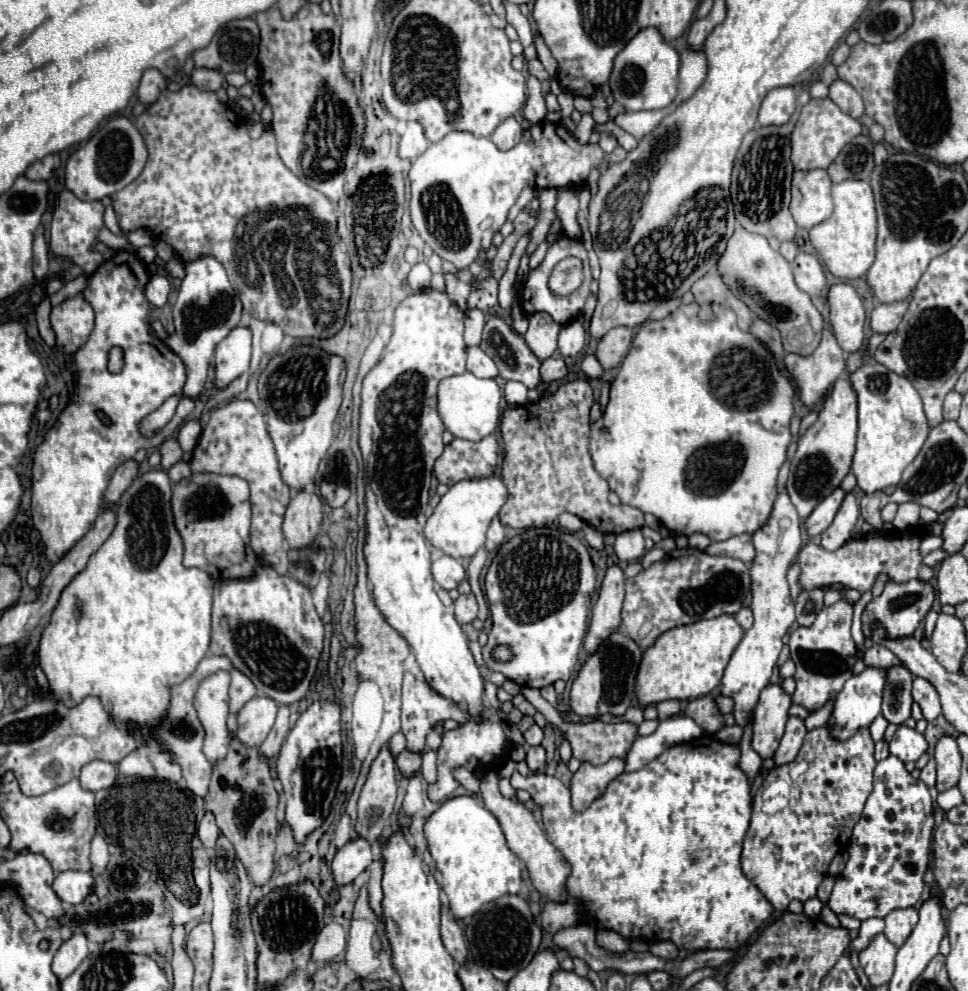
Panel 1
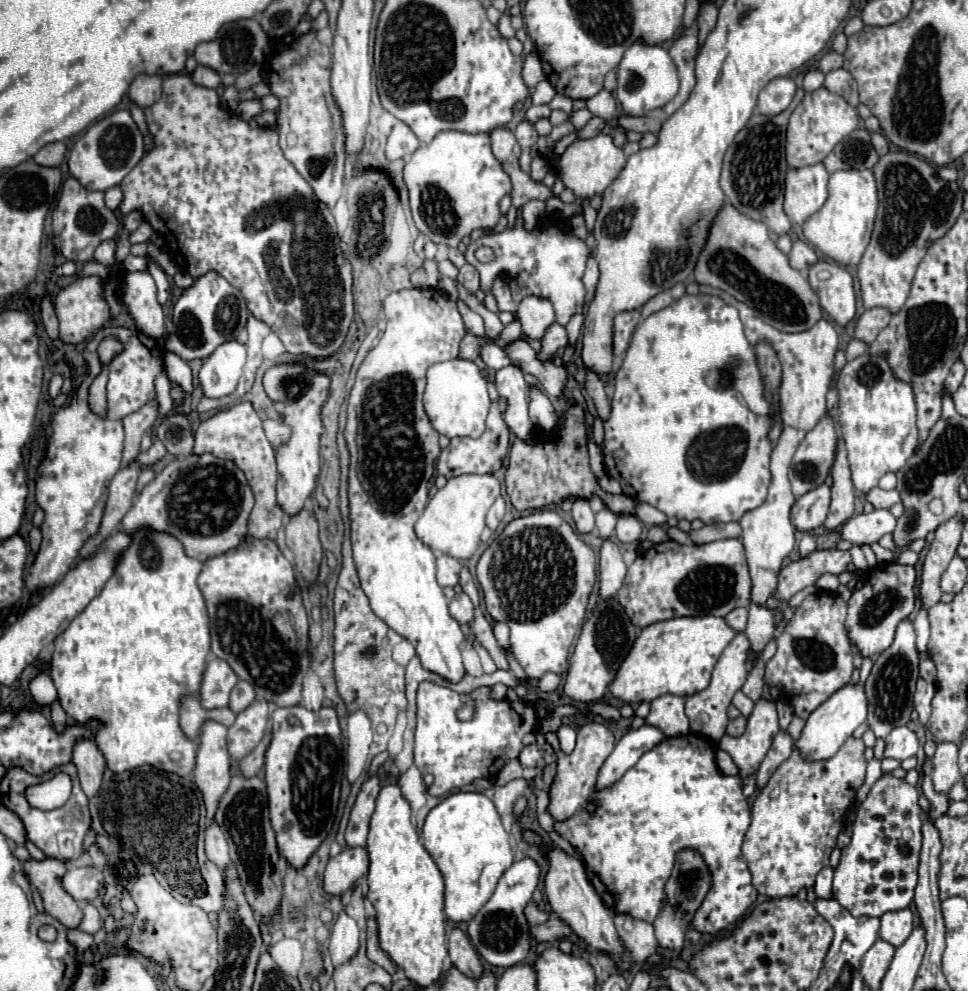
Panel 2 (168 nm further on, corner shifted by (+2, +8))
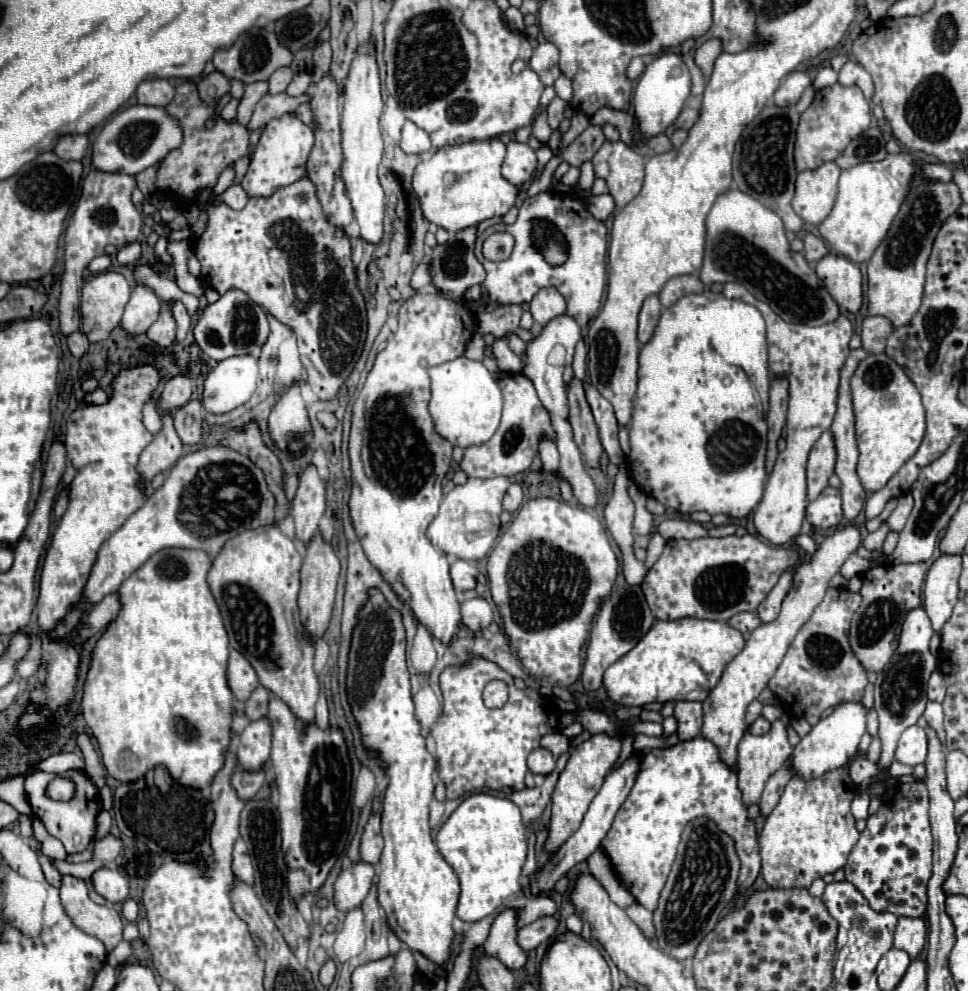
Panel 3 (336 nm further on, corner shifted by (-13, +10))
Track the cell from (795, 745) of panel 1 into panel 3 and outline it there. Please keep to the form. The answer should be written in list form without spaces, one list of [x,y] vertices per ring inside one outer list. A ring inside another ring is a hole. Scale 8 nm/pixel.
[[[789,762],[779,770],[779,772],[775,772],[769,780],[767,780],[767,784],[765,784],[765,790],[763,790],[763,796],[761,796],[761,800],[759,800],[759,810],[761,810],[761,816],[769,816],[771,814],[771,810],[777,806],[777,802],[779,802],[779,798],[781,798],[781,794],[783,794],[783,790],[785,790],[785,784],[791,780],[791,766],[789,766]]]

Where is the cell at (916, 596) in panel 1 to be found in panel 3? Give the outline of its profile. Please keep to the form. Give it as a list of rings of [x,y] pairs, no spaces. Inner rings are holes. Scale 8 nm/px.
[[[879,564],[861,574],[863,602],[853,614],[849,640],[851,648],[867,672],[879,672],[891,660],[895,652],[895,642],[899,642],[901,622],[907,616],[907,610],[921,606],[921,586],[927,574],[927,564]]]

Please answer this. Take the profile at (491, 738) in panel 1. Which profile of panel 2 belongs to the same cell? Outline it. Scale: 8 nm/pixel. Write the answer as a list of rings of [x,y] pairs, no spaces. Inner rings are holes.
[[[422,682],[416,696],[416,742],[414,742],[414,764],[422,774],[434,774],[434,784],[428,788],[432,796],[444,796],[456,788],[462,788],[476,778],[496,778],[502,766],[516,758],[522,750],[522,736],[538,726],[538,716],[534,724],[536,710],[524,702],[502,700],[496,702],[490,698],[490,688],[478,688],[476,692],[464,696],[450,688]],[[468,702],[476,702],[476,716],[472,722],[460,722],[456,710]]]

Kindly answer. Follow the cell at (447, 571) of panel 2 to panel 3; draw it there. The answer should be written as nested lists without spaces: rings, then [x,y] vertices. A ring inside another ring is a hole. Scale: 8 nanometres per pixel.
[[[451,560],[451,580],[457,592],[465,592],[465,590],[473,590],[477,584],[477,566],[473,562],[467,560]]]

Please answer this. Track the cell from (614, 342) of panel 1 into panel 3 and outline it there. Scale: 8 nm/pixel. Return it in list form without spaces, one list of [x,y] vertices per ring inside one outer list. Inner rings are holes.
[[[649,296],[641,308],[641,314],[639,314],[639,342],[641,344],[645,344],[653,336],[653,330],[659,322],[659,316],[661,316],[659,298]]]

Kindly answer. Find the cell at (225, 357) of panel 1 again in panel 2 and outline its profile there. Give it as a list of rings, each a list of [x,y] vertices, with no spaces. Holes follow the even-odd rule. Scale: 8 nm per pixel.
[[[238,340],[220,344],[202,364],[198,374],[204,396],[222,398],[234,392],[246,362],[246,346]]]

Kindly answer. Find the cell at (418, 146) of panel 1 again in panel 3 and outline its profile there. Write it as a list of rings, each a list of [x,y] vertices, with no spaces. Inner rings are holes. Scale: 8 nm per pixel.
[[[407,120],[403,126],[403,136],[401,136],[399,146],[407,154],[423,154],[423,152],[431,150],[431,140],[427,138],[425,130],[421,130],[411,120]]]

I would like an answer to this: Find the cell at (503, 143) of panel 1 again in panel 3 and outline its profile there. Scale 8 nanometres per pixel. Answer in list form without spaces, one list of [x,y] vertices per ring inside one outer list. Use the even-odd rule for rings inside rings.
[[[509,142],[507,144],[507,156],[501,166],[501,174],[507,182],[511,184],[523,184],[531,178],[533,170],[537,166],[537,156],[535,150],[529,148],[527,144],[521,142]]]

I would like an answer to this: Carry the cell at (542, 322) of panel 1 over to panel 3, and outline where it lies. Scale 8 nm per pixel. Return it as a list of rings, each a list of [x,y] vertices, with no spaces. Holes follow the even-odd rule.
[[[541,288],[531,300],[531,314],[541,326],[563,314],[565,308],[565,298],[555,288]]]

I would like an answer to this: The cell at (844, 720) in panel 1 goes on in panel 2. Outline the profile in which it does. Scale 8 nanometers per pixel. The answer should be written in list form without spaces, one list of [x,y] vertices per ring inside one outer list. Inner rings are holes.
[[[848,682],[808,716],[802,736],[796,740],[796,748],[800,748],[800,752],[804,752],[806,760],[826,760],[828,756],[834,756],[840,750],[844,740],[862,722],[866,722],[866,716],[868,716],[868,698],[864,692],[864,684]]]

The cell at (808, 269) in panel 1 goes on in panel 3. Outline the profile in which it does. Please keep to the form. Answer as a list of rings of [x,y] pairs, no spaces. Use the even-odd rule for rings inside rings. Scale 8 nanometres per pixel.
[[[807,234],[807,236],[803,238],[803,242],[805,242],[803,256],[805,256],[809,262],[817,262],[819,258],[823,258],[823,256],[827,254],[827,246],[825,246],[825,242],[823,242],[821,238],[817,238],[817,236],[813,236],[813,234]]]

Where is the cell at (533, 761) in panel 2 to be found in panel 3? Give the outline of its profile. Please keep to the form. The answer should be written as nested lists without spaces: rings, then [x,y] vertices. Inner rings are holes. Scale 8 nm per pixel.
[[[537,748],[529,754],[527,758],[527,766],[533,774],[551,774],[555,768],[555,758],[547,748]]]

